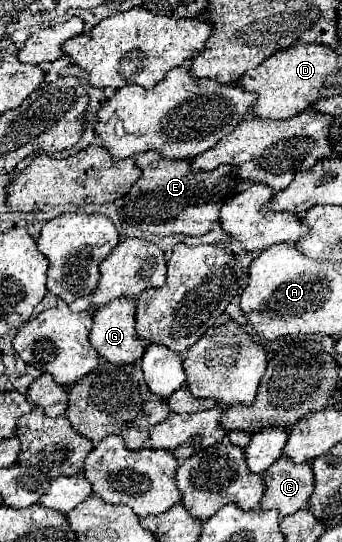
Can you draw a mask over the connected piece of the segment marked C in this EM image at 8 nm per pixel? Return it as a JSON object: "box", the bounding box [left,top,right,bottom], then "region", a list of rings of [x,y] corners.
{"box":[261,456,315,516],"region":[[[283,456],[271,464],[271,468],[263,474],[263,480],[267,490],[261,500],[261,508],[277,508],[281,516],[289,516],[307,506],[311,490],[315,490],[311,464],[295,464],[291,462],[291,458]]]}

